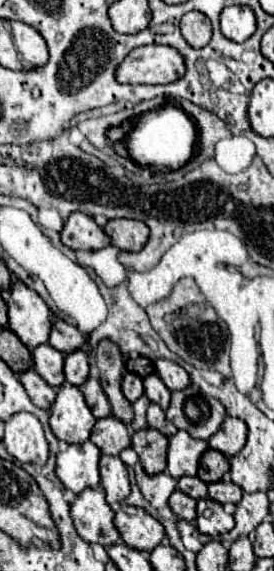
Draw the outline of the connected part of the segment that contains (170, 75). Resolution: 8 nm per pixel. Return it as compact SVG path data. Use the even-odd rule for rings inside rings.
M168 45L136 47L118 67L120 83L174 83L184 75L184 57Z

